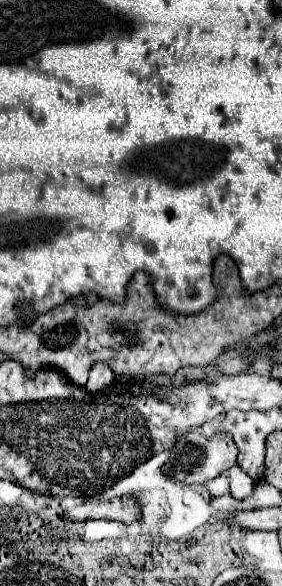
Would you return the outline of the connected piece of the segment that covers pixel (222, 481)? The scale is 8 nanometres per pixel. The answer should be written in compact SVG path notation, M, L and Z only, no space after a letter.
M222 474L222 476L218 476L216 480L208 482L208 484L206 484L206 488L210 490L210 494L212 494L212 496L224 496L224 494L228 494L228 492L230 492L228 474Z

